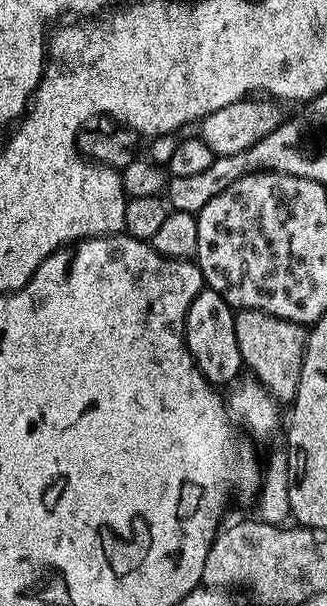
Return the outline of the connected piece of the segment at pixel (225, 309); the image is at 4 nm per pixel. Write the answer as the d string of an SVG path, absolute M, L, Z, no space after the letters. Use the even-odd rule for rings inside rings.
M209 288L201 290L186 313L186 347L200 372L215 388L229 387L235 381L233 378L244 370L240 344L236 344L235 313L234 307L228 305L220 292Z

